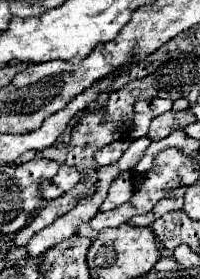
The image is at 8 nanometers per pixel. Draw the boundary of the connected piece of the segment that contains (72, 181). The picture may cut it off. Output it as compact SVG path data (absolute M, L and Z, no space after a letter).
M61 165L57 175L53 177L53 185L57 185L61 191L69 191L71 187L77 185L77 181L81 179L79 171L75 167L67 167L67 165Z

